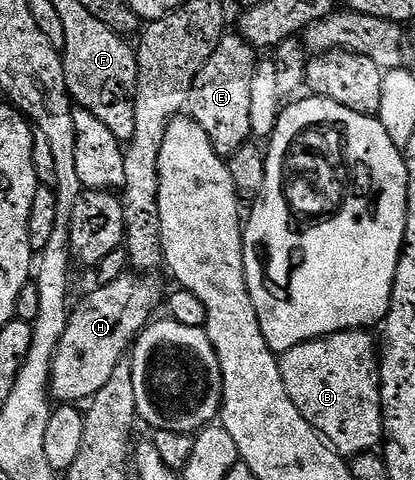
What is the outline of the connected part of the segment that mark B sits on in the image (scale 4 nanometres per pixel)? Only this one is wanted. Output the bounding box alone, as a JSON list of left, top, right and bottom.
[279,330,385,458]

